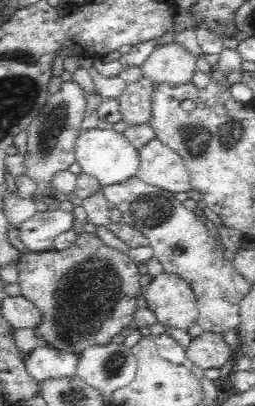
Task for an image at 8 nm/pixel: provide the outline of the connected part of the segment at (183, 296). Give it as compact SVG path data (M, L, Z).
M175 274L157 275L146 287L143 298L165 331L188 332L188 328L199 322L195 294L189 284Z

